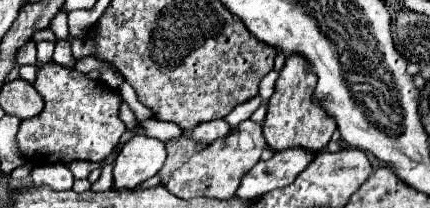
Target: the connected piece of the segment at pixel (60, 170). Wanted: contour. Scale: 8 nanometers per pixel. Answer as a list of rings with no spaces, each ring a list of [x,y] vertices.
[[[39,165],[33,167],[31,171],[31,179],[35,181],[35,185],[43,185],[49,187],[53,191],[67,191],[73,187],[73,175],[65,165]]]

